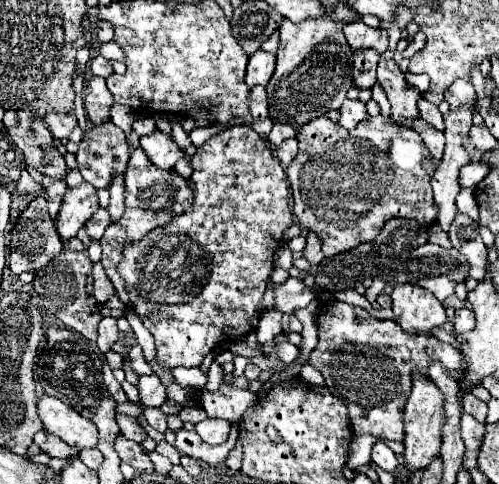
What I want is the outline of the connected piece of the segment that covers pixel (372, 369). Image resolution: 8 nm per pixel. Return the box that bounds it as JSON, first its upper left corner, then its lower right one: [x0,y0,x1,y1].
[308,303,466,441]

